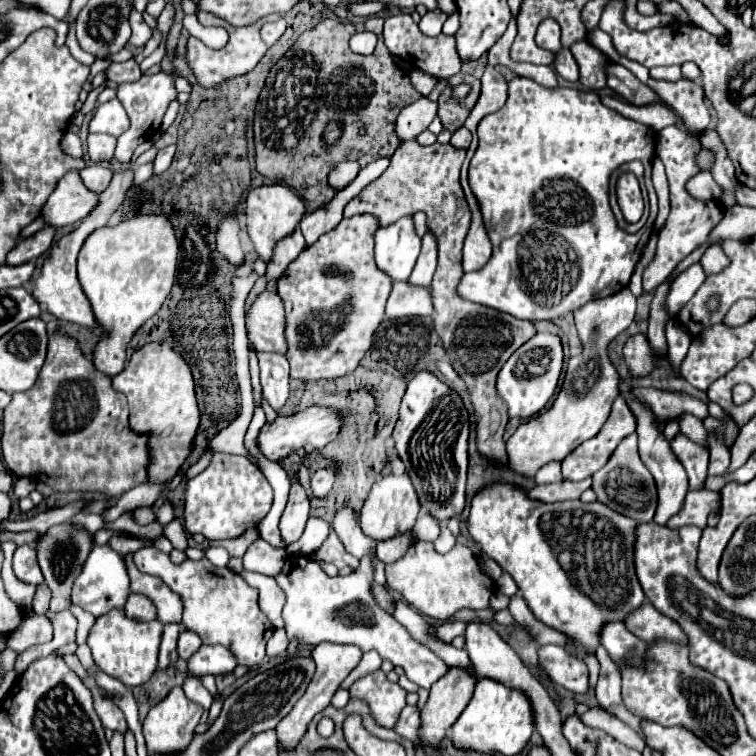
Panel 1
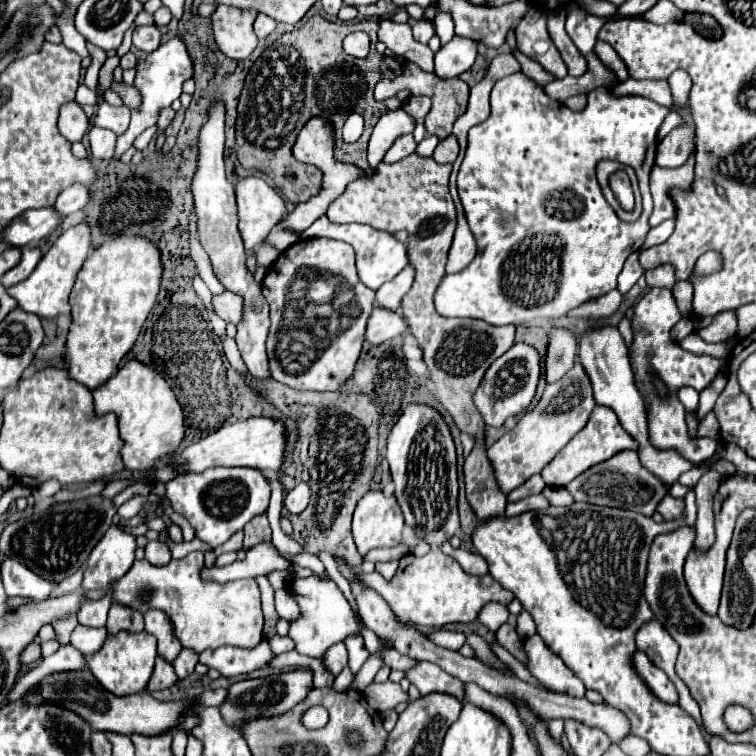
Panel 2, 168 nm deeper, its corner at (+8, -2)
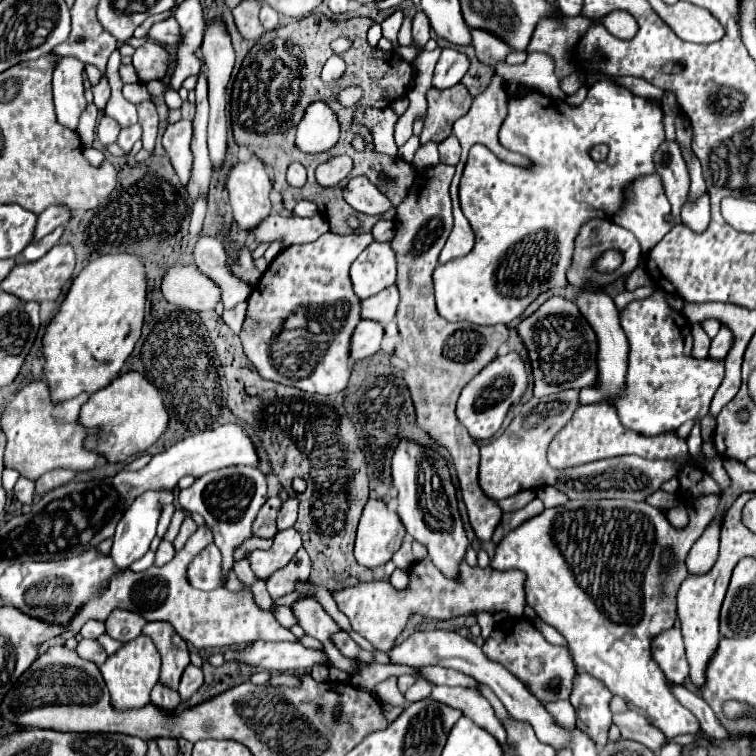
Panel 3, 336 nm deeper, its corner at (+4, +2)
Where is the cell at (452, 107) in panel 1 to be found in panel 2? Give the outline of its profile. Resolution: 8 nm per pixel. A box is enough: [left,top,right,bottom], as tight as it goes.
[374,63,469,139]

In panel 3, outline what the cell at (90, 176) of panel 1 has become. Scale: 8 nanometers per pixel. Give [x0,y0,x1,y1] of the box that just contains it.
[33,207,69,241]

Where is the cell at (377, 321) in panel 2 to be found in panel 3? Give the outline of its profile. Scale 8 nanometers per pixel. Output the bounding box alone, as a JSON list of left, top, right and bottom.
[351,321,383,361]

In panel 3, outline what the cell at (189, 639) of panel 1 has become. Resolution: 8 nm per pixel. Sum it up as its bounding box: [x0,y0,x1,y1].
[179,665,203,701]

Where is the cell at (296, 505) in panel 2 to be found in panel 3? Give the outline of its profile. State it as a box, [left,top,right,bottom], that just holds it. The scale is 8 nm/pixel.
[277,497,299,531]

